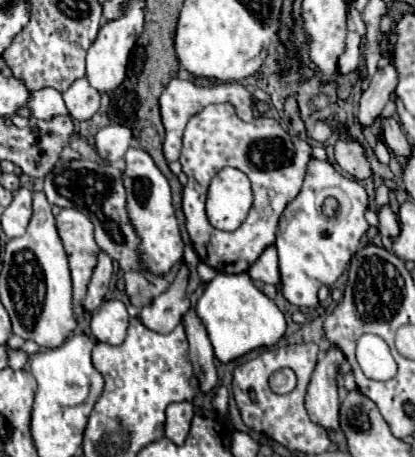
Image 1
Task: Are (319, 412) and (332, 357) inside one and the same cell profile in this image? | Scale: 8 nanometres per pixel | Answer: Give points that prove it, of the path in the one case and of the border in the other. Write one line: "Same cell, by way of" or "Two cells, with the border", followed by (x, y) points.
Same cell, by way of (323, 370)

